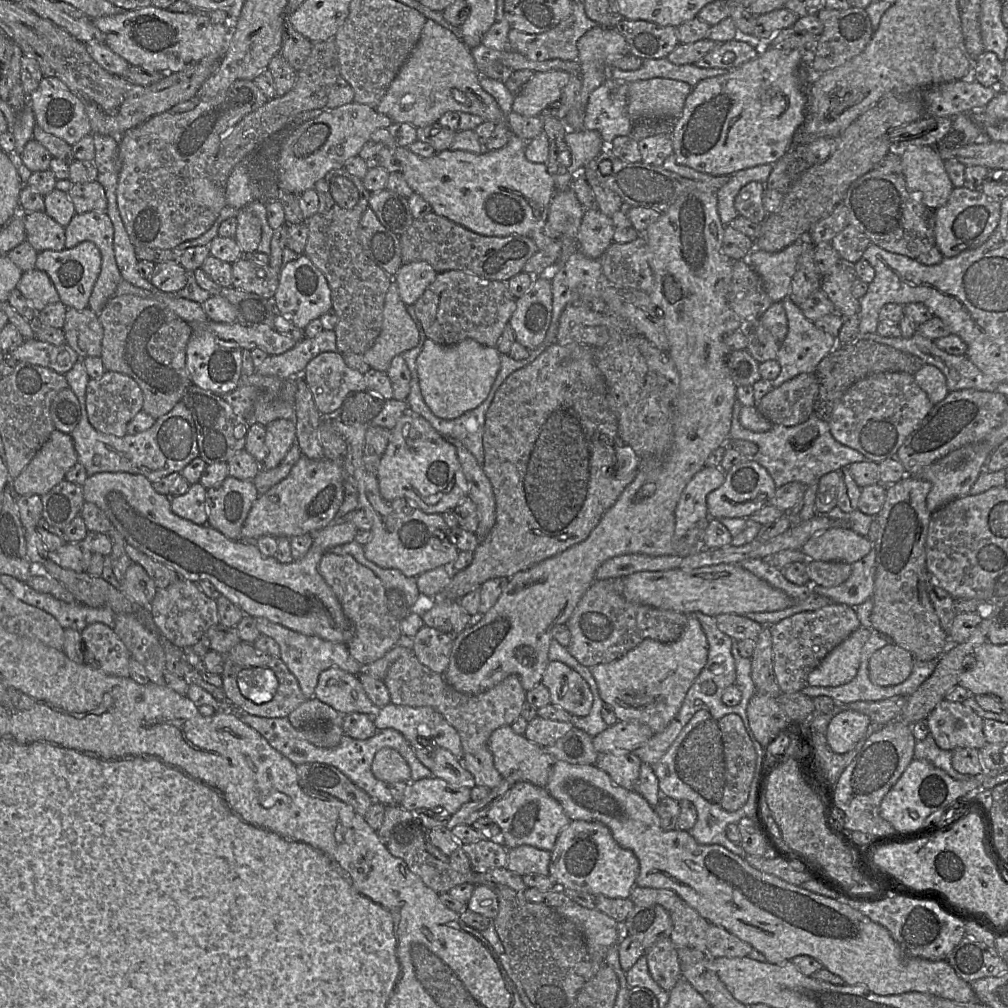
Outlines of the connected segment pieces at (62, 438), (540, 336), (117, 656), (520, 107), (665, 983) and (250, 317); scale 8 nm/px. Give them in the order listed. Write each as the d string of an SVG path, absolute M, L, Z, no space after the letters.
M55 430L20 475L12 481L14 491L20 496L43 496L65 480L66 474L78 463L71 435Z
M538 278L534 280L529 290L516 299L516 309L511 315L508 325L513 329L515 341L529 351L539 347L545 339L546 333L552 321L553 303L551 281Z
M92 623L81 632L84 664L114 676L129 676L131 654L111 626Z
M563 70L535 72L514 96L512 111L527 117L538 117L549 104L560 100L562 89L570 78L571 74Z
M669 937L657 941L645 956L649 973L664 990L670 991L680 978L678 950Z
M202 269L193 271L197 284L211 295L226 299L236 310L236 322L257 329L273 329L277 316L272 298L245 292L233 287L223 287L211 280Z

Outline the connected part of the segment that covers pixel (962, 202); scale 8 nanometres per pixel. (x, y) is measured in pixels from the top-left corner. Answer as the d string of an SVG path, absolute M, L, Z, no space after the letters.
M954 186L947 202L933 210L935 246L943 256L953 257L983 244L998 226L1001 216L1000 202L980 189Z

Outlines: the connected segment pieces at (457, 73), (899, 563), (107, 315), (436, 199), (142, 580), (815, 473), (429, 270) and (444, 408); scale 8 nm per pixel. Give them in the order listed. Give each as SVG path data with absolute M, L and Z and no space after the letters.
M427 19L418 43L374 110L390 118L392 122L408 123L416 128L437 123L447 112L470 113L495 125L506 124L507 115L496 100L481 87L481 76L471 49L452 31Z
M907 474L904 478L899 480L898 482L886 485L886 497L884 504L881 510L878 512L876 516L874 516L874 520L870 527L869 533L866 536L873 544L873 549L875 550L876 556L876 568L875 568L875 576L874 576L874 590L872 597L869 599L873 602L873 609L871 612L871 627L874 631L878 632L879 634L887 637L889 639L889 643L894 643L906 650L908 650L914 657L915 661L930 661L930 660L937 660L949 647L950 641L948 632L942 627L940 623L940 619L937 616L934 607L931 603L927 592L927 584L929 581L929 571L926 565L926 540L928 534L928 526L930 522L931 513L927 509L926 505L926 496L929 493L932 485L929 481L920 479L914 475Z
M115 295L98 314L103 327L100 358L107 371L131 377L143 393L142 411L155 420L172 410L191 384L186 369L190 325L164 303L136 295Z
M387 129L374 131L371 141L394 150L406 182L429 203L433 213L484 236L518 234L530 238L530 234L544 231L556 189L545 163L533 163L526 158L529 140L511 132L508 144L496 151L474 154L444 150L432 157L420 157L407 147L398 146Z
M135 563L127 568L118 588L131 600L143 607L148 607L154 599L158 588L145 569Z
M738 401L734 405L730 438L749 441L758 446L758 452L752 460L768 471L777 487L790 482L799 482L809 487L817 483L817 480L825 474L840 472L852 463L870 461L857 450L839 443L832 436L829 423L814 414L807 421L796 426L772 425L771 429L766 432L753 432L740 424L741 406Z
M419 261L402 264L392 278L398 286L401 300L406 306L413 306L436 276L437 272L430 264Z
M426 339L417 357L416 368L426 405L436 417L451 420L485 401L500 368L500 353L495 347L471 339L451 345L439 345Z

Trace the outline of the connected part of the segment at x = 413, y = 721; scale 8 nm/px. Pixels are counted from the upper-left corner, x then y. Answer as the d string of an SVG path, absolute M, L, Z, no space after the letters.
M389 703L377 708L372 714L373 722L378 730L394 729L413 744L434 745L449 750L459 761L463 758L463 747L457 730L433 707L411 707Z

